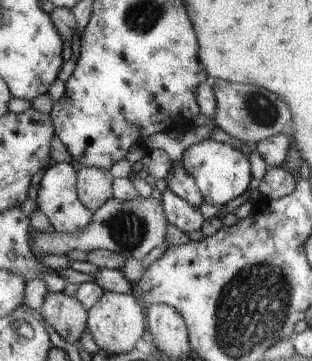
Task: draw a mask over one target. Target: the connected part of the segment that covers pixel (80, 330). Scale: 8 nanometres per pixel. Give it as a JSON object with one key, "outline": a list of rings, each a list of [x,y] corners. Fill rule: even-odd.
{"outline":[[[62,292],[47,293],[43,303],[38,310],[41,315],[46,318],[48,324],[54,328],[66,342],[80,345],[79,338],[86,330],[87,308],[76,297],[71,297]]]}

